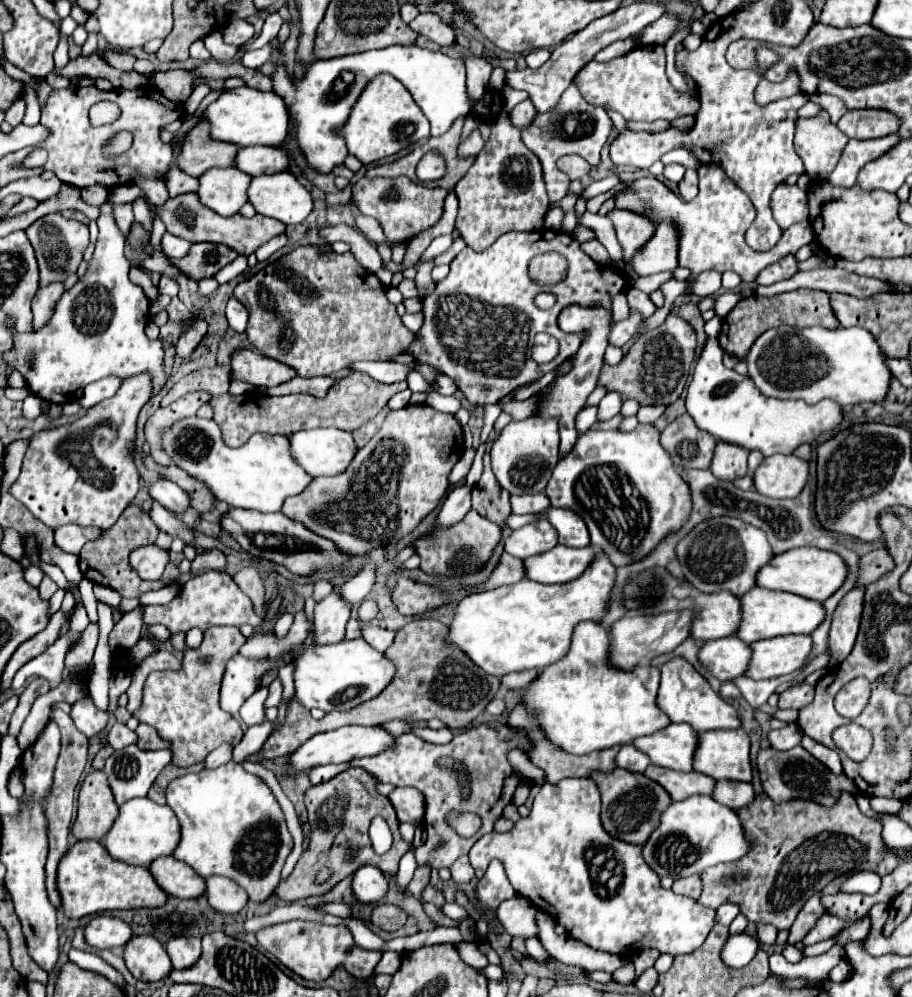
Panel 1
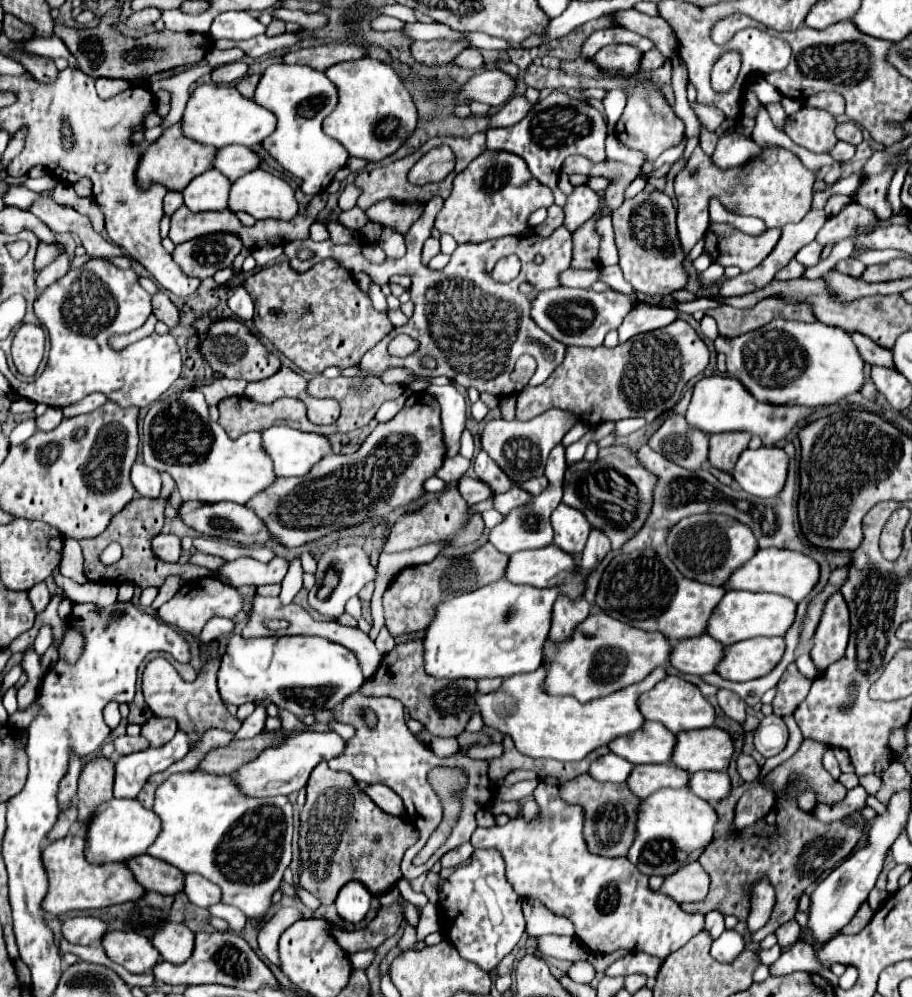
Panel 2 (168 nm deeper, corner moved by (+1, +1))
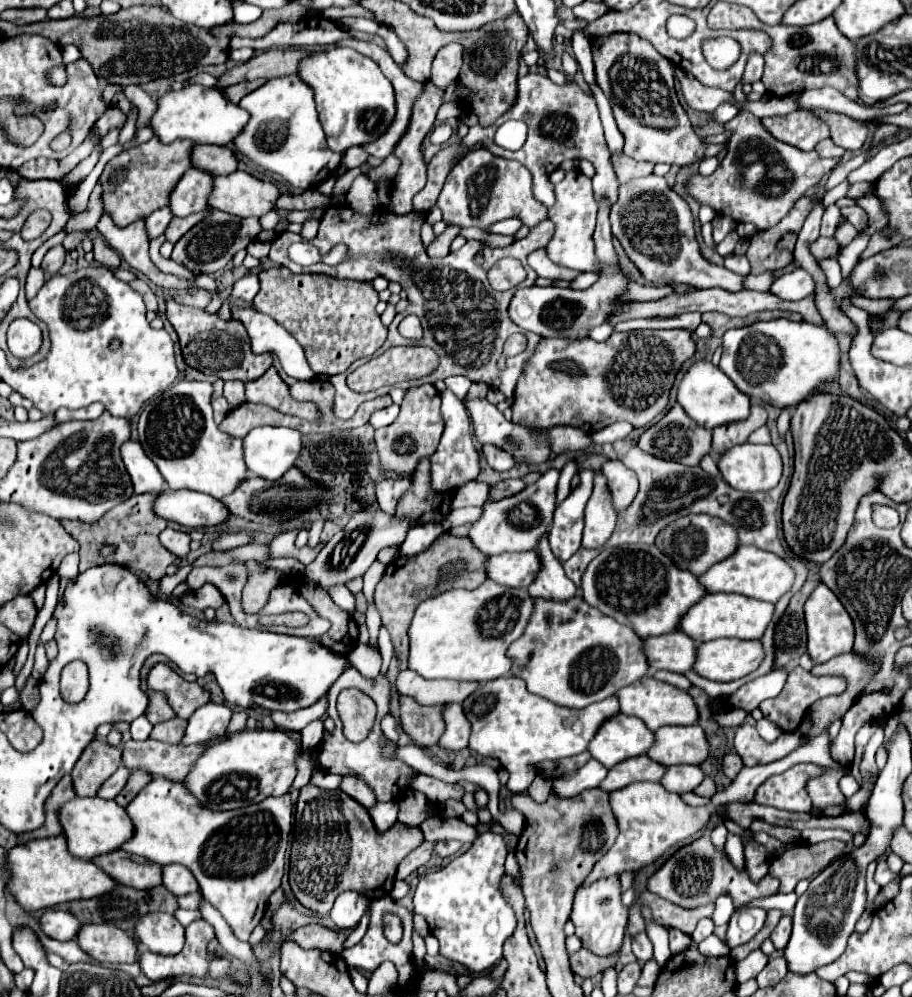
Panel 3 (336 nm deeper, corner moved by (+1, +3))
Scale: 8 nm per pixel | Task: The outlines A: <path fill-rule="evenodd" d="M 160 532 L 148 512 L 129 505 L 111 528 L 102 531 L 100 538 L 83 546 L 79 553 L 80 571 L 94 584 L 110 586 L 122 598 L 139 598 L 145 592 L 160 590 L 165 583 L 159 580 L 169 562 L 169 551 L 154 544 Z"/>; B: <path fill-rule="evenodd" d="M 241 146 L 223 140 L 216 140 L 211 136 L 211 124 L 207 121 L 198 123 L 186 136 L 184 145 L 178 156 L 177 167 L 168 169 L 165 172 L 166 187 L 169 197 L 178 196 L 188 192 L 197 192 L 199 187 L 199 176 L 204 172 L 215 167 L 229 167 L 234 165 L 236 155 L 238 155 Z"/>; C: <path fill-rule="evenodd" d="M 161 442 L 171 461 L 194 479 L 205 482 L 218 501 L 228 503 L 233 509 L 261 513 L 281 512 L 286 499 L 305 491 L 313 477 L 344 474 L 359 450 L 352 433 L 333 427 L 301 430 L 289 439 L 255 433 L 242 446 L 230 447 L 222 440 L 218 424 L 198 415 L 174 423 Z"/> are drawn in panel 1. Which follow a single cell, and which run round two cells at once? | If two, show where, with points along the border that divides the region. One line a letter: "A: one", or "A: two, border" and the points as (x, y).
A: two, border (153, 544), (150, 543), (135, 548), (128, 555), (128, 563), (141, 579), (158, 581)
B: two, border (176, 167), (187, 173), (198, 177)
C: two, border (289, 439), (292, 456), (312, 477)

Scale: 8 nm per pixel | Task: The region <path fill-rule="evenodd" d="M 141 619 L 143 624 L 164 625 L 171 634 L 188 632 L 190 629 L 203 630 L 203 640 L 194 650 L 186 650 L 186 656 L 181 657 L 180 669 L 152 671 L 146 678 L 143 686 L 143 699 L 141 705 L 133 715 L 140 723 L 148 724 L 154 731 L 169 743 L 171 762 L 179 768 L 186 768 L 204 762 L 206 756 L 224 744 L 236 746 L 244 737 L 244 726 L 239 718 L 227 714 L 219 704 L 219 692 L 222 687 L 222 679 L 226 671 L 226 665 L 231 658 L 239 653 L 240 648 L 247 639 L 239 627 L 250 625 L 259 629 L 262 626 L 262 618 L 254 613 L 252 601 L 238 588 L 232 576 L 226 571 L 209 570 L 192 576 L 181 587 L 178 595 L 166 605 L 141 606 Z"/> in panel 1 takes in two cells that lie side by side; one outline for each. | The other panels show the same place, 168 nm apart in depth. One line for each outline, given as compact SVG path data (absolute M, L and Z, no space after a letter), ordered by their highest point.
M209 570L192 576L181 587L178 595L166 605L141 606L143 624L164 625L171 634L188 632L190 629L206 631L213 627L230 626L239 628L250 625L259 629L262 618L254 613L252 601L238 588L232 576L226 571Z
M218 626L204 631L203 640L194 650L186 650L180 669L152 671L143 686L141 705L133 715L148 724L169 743L171 762L186 768L204 762L206 756L224 744L236 746L244 737L239 718L227 714L219 704L219 692L226 665L239 653L247 639L239 628Z

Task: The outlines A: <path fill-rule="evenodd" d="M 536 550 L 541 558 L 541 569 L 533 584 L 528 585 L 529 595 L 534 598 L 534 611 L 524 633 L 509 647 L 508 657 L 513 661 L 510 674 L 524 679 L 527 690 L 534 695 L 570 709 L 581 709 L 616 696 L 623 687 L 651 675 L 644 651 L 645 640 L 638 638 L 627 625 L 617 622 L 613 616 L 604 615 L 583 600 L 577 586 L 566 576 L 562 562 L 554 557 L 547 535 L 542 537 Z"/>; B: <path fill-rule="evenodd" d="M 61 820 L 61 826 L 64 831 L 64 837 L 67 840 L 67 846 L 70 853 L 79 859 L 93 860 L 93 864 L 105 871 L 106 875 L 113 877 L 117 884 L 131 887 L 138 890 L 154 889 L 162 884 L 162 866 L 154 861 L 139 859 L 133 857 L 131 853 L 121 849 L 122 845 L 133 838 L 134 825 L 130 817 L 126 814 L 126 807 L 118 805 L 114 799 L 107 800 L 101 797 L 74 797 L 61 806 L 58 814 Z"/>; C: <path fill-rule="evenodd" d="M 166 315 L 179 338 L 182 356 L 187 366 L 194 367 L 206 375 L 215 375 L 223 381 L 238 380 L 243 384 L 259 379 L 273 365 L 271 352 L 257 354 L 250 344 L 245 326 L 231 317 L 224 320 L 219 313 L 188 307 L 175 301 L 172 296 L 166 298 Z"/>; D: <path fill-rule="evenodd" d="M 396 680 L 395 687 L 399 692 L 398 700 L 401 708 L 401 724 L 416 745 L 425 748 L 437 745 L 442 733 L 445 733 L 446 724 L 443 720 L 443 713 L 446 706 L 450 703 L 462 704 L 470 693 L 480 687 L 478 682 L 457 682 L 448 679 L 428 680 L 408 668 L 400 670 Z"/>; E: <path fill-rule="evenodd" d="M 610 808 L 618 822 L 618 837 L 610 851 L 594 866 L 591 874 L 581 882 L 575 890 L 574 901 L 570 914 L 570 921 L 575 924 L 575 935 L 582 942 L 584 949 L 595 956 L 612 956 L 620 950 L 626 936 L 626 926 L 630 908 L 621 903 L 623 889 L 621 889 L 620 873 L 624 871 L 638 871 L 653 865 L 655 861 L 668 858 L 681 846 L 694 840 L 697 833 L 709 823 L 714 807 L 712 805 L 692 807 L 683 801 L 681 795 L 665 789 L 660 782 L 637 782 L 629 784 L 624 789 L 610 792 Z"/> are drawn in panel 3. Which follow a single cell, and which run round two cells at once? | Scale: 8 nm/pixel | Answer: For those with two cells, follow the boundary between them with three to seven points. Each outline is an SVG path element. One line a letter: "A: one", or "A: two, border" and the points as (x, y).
A: two, border (580, 596), (575, 596), (566, 601), (548, 600), (543, 597), (534, 599)
B: two, border (120, 849), (117, 848), (110, 852), (104, 852), (91, 859)
C: one
D: two, border (399, 694), (411, 696), (424, 705), (438, 703), (446, 705)
E: two, border (618, 874), (608, 874), (600, 876), (593, 881), (583, 882)

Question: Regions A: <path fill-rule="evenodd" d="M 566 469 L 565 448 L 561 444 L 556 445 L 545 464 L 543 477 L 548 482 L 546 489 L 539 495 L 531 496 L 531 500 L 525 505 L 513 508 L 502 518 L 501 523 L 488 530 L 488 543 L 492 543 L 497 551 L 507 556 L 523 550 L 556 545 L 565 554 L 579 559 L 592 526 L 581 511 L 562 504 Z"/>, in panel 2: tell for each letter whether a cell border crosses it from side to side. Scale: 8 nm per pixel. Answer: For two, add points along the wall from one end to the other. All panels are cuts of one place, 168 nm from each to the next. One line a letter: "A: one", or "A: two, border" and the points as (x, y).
A: two, border (561, 504), (551, 513), (552, 544)

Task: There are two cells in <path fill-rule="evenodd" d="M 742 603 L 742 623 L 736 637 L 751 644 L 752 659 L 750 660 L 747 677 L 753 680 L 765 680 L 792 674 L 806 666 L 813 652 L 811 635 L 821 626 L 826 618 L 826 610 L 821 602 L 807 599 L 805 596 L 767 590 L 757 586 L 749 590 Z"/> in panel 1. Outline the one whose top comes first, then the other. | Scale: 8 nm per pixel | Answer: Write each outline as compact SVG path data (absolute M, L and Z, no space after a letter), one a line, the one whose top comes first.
M756 585L744 597L740 597L740 600L742 603L742 623L736 637L746 644L753 645L758 640L775 636L812 635L826 618L826 610L821 602L791 592L767 590L767 588Z
M811 635L775 636L774 638L758 640L751 647L752 659L747 677L753 680L765 680L792 674L792 672L804 668L810 659L810 653L813 652L813 637Z

